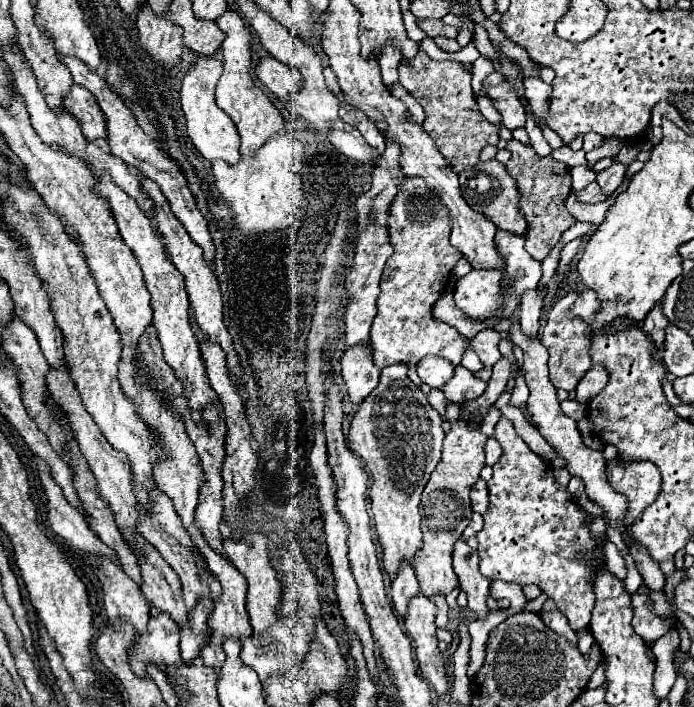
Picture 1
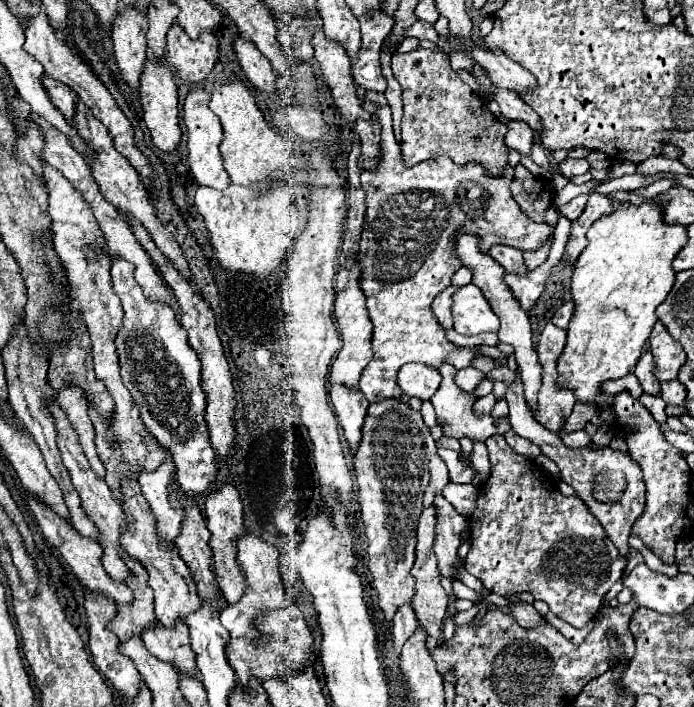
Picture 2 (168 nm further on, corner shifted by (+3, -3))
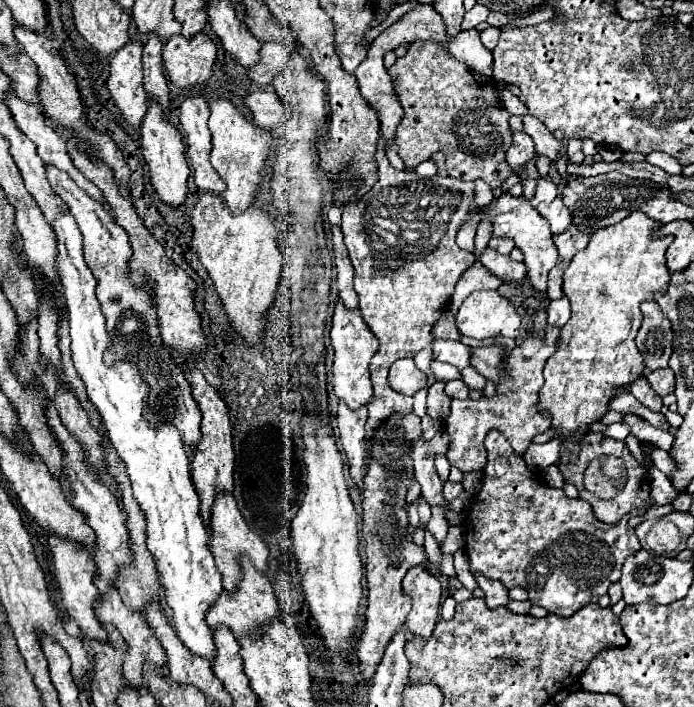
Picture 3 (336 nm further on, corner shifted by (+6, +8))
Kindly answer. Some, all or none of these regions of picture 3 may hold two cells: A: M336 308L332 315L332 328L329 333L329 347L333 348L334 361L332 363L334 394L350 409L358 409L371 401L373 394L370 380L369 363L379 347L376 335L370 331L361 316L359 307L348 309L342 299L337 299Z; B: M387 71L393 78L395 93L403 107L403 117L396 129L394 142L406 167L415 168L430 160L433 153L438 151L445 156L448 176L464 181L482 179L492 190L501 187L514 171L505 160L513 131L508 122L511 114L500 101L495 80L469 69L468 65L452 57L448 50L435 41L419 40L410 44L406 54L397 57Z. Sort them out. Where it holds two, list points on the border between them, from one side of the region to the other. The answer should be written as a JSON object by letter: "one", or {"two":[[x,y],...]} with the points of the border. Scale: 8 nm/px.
{"A":"one","B":"one"}

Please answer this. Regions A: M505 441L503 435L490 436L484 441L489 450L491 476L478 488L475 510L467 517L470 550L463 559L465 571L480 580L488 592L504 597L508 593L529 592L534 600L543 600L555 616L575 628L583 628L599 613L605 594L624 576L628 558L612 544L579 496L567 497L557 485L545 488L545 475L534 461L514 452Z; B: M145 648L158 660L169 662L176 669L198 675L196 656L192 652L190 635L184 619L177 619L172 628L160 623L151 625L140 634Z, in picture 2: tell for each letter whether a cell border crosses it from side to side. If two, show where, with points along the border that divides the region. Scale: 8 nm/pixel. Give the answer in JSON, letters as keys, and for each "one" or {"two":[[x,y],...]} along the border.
{"A":"one","B":"one"}

